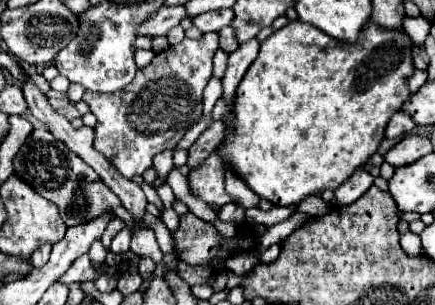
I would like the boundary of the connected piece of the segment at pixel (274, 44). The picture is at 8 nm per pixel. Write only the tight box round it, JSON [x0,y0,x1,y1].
[219,22,415,206]

